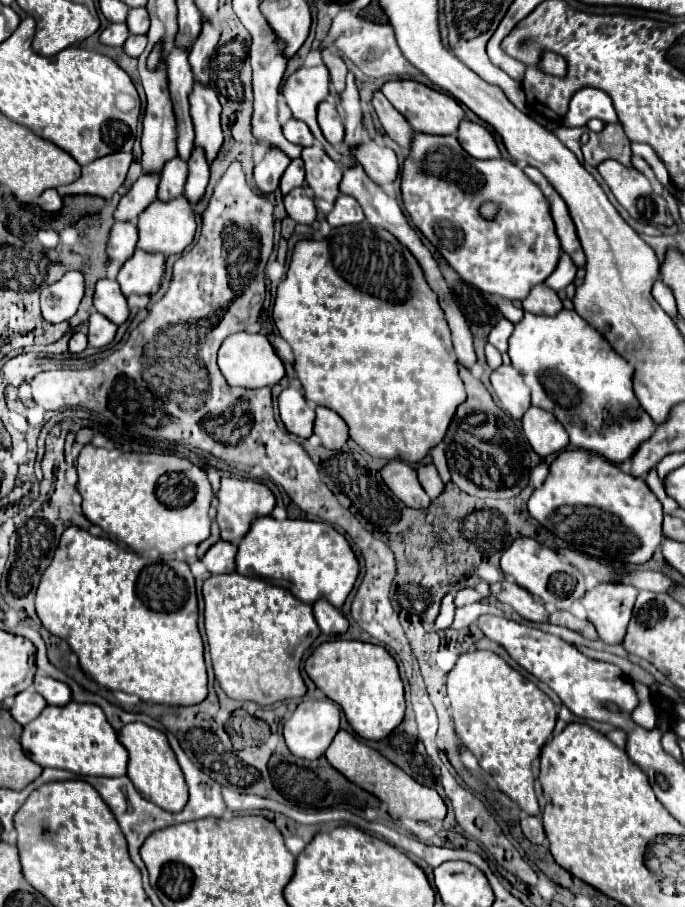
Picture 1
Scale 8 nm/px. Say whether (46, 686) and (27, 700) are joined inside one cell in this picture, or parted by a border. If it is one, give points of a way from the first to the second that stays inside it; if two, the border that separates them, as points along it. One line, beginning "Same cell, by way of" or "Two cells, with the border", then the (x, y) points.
Two cells, with the border (33, 686), (35, 690), (42, 697), (44, 697), (47, 705)

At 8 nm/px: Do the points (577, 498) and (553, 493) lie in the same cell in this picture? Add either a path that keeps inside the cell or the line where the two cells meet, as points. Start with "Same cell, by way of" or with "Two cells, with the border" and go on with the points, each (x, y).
Same cell, by way of (565, 490)

